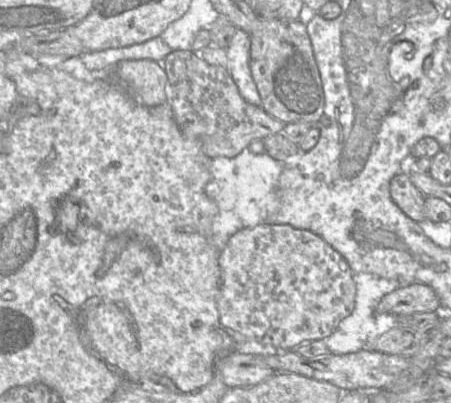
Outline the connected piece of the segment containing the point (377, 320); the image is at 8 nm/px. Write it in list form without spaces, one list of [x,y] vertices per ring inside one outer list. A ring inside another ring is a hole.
[[[371,273],[353,274],[353,281],[356,286],[355,307],[352,313],[343,318],[337,328],[324,340],[329,352],[333,355],[355,353],[364,349],[365,345],[381,334],[389,331],[398,325],[397,316],[393,314],[377,313],[379,301],[387,294],[401,288],[400,282],[394,279],[387,279]]]

